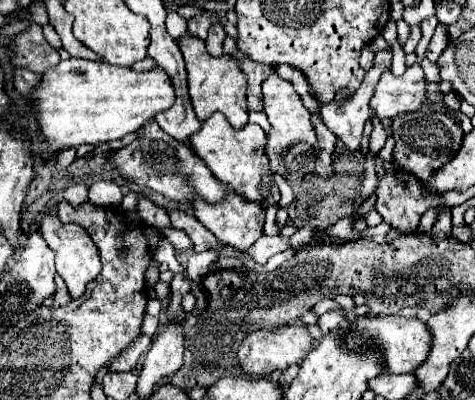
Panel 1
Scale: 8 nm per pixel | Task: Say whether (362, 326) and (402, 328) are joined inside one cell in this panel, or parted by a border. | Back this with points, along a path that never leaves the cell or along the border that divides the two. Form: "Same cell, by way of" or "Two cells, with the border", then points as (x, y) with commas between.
Same cell, by way of (383, 327)

